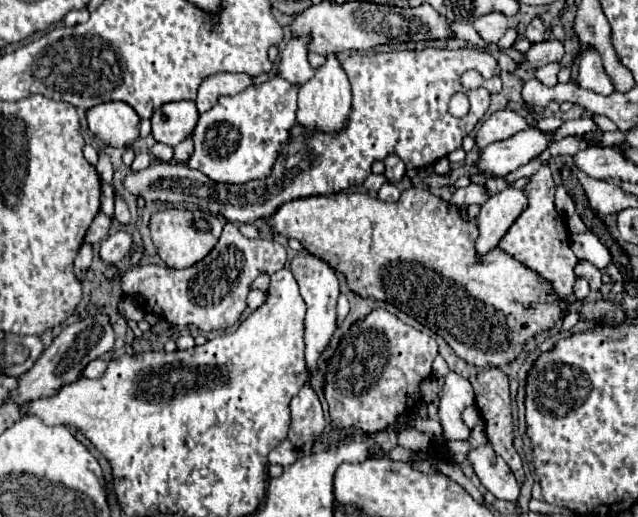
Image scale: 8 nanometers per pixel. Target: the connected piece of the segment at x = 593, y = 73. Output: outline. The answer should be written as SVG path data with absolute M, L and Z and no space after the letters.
M586 51L582 55L578 85L600 95L610 95L614 91L614 85L602 65L602 57L598 55L598 51Z

